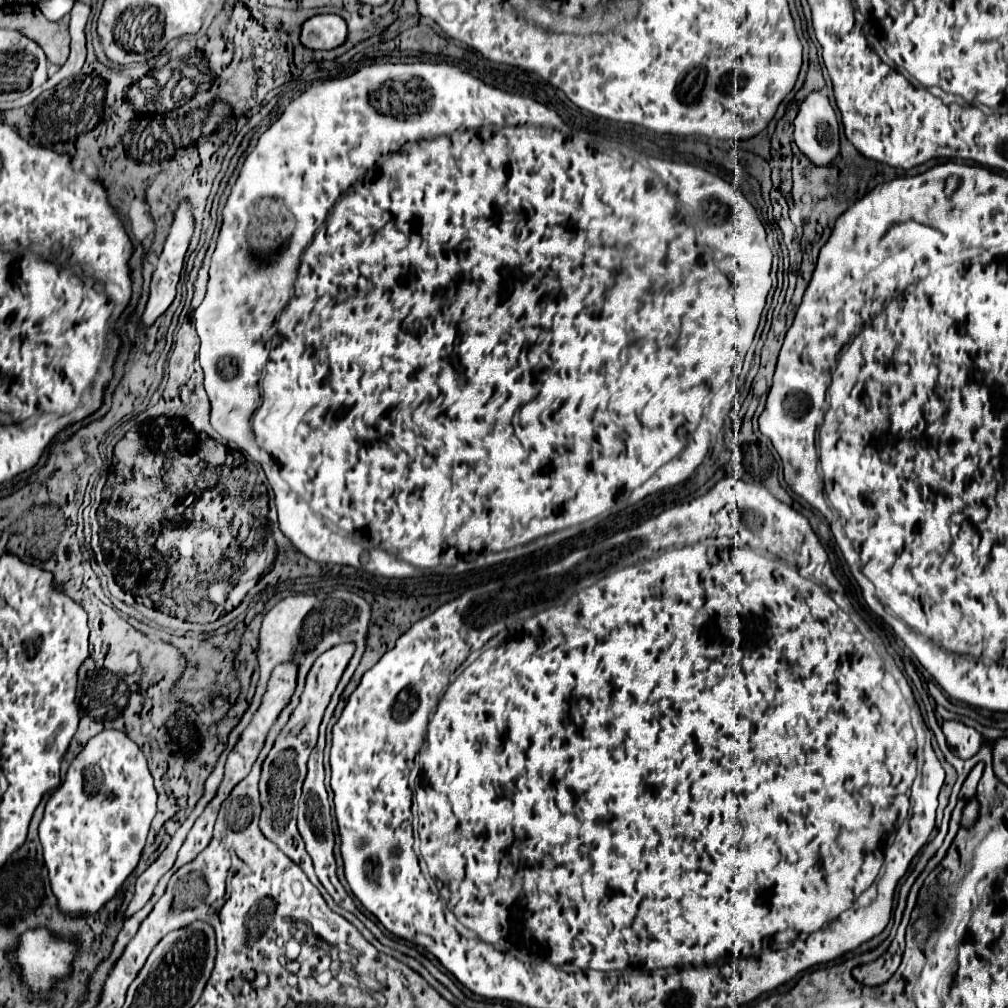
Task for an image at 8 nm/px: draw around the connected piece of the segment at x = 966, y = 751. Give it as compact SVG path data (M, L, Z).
M945 721L941 729L947 737L947 745L953 751L953 755L969 759L979 751L983 737L974 728L959 721Z

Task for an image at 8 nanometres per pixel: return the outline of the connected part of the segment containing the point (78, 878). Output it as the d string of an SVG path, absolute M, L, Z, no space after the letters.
M101 731L83 747L71 763L65 781L55 789L47 801L39 837L43 845L43 859L49 871L51 891L57 897L57 907L63 915L93 915L121 889L125 879L139 863L149 825L157 811L157 791L147 769L145 755L123 731Z

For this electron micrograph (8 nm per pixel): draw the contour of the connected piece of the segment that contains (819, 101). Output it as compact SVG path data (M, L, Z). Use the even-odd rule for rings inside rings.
M813 91L801 103L795 117L795 143L817 167L839 155L839 125L827 91Z

